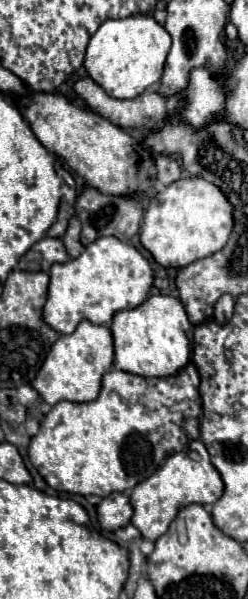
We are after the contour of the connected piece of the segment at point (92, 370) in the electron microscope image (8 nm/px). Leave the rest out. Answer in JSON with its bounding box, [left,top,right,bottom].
[31,320,113,404]

